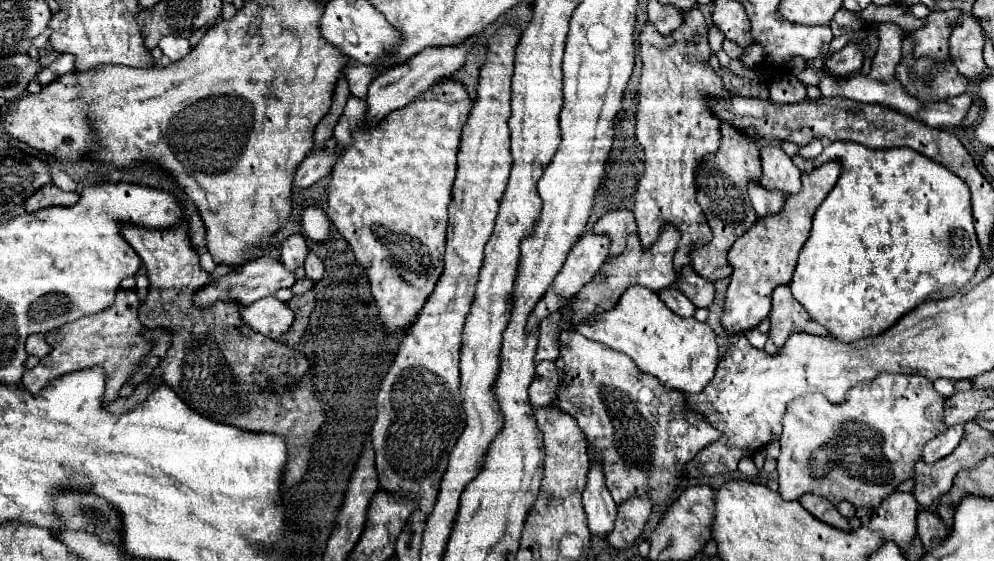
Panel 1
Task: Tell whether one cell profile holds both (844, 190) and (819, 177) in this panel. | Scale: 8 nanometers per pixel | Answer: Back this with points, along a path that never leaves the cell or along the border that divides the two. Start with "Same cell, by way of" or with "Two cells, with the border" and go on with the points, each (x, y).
Two cells, with the border (799, 257), (801, 247), (809, 238), (814, 214), (836, 185), (841, 174), (842, 163), (837, 160), (830, 160), (824, 165), (814, 167)

